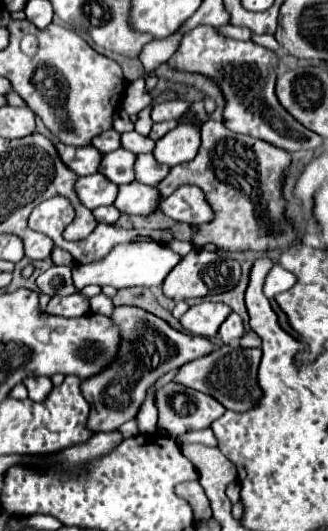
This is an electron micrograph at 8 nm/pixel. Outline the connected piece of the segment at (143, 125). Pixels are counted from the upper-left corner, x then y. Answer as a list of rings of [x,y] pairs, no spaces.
[[[153,103],[149,107],[145,107],[143,111],[137,113],[135,131],[141,133],[141,135],[149,135],[149,131],[151,131],[151,125],[153,125],[153,121],[151,121],[151,109],[153,109]]]

